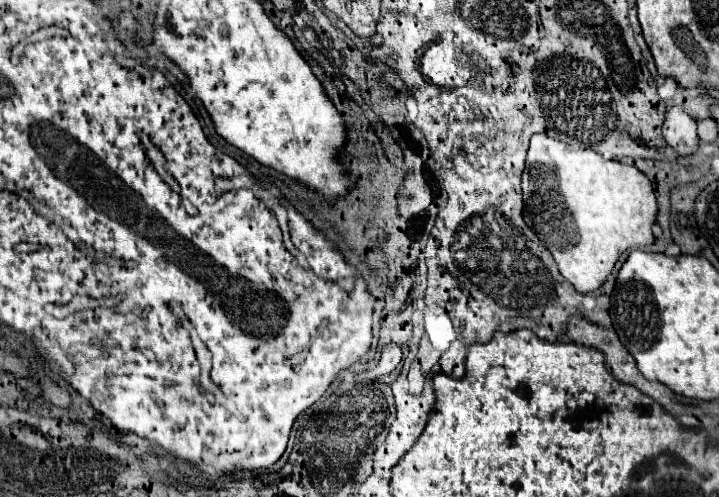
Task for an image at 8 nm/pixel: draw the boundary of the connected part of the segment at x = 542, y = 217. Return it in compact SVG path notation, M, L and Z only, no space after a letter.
M532 135L526 157L526 171L522 175L522 191L526 225L534 229L544 247L554 255L562 277L568 279L578 293L586 295L596 291L612 273L624 251L654 243L652 225L658 213L656 195L648 177L636 167L608 161L588 149L574 149L546 135Z

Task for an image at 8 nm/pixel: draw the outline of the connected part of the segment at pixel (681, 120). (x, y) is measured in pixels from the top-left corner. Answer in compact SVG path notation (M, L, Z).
M670 107L662 125L664 141L676 151L676 155L694 155L698 151L696 121L684 113L682 107Z

